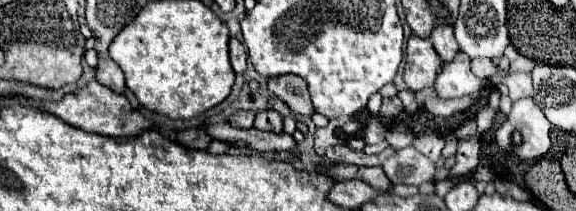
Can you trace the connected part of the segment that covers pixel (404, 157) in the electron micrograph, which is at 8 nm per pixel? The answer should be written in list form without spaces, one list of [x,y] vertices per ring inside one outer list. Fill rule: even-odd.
[[[412,145],[396,151],[394,157],[386,159],[382,163],[384,173],[392,183],[404,183],[404,185],[420,185],[426,181],[434,181],[436,167],[434,163],[418,153]]]

